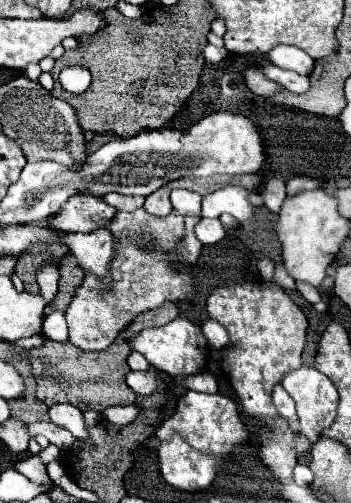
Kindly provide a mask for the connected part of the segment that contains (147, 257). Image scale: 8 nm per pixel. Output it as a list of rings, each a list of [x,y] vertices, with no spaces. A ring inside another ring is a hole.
[[[172,209],[172,213],[166,217],[154,217],[144,213],[144,217],[140,219],[140,215],[132,215],[132,227],[130,213],[114,215],[114,219],[110,221],[110,231],[118,243],[118,253],[110,265],[110,275],[114,281],[112,287],[102,289],[100,281],[94,275],[86,275],[66,311],[70,341],[78,349],[102,351],[138,313],[160,307],[164,301],[176,303],[192,299],[192,275],[174,255],[174,243],[182,237],[182,225],[184,217],[176,209]]]

